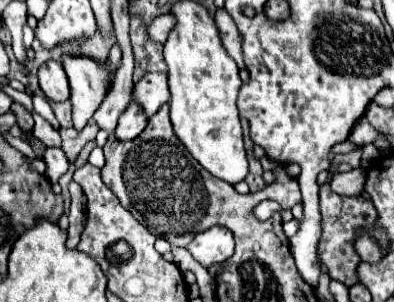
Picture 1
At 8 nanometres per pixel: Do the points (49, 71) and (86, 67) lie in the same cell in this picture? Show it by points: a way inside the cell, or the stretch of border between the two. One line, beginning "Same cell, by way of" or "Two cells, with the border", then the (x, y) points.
Two cells, with the border (61, 62), (62, 66), (64, 67), (64, 70), (66, 71), (66, 74), (68, 75), (69, 87), (71, 90), (70, 99)

